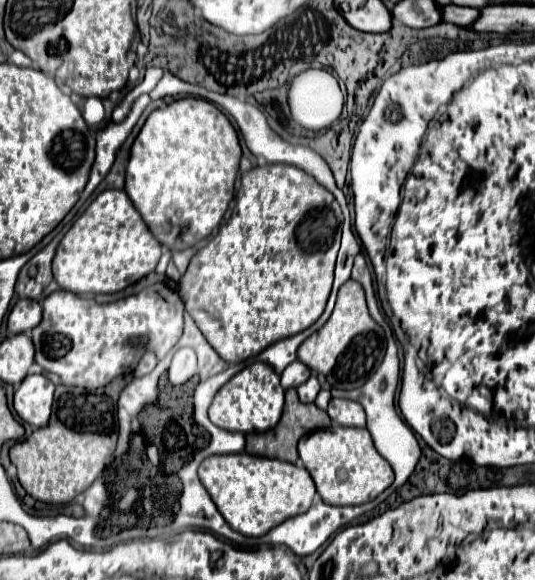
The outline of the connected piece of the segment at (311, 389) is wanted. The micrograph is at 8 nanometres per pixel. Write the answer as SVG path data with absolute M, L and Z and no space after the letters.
M311 374L311 378L297 388L297 392L299 392L301 402L313 402L315 396L317 396L317 392L319 392L319 380L317 380L317 376Z

